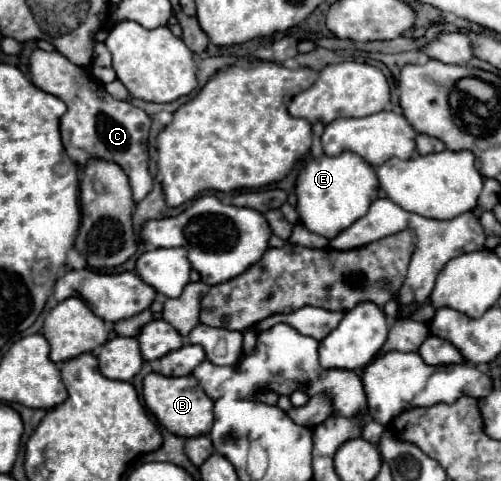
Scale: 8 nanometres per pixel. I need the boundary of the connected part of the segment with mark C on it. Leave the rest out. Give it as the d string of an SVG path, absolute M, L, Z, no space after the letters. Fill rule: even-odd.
M35 50L29 58L29 72L35 86L39 86L43 92L61 98L67 104L67 112L61 118L61 138L69 158L81 166L85 166L89 160L115 162L117 166L123 168L123 172L129 178L133 200L135 202L143 200L153 188L153 180L147 168L149 166L147 138L149 138L151 118L147 116L145 124L145 112L141 108L111 98L103 88L103 84L99 84L89 70L75 66L57 50L53 52ZM143 144L145 144L145 162L143 162Z

